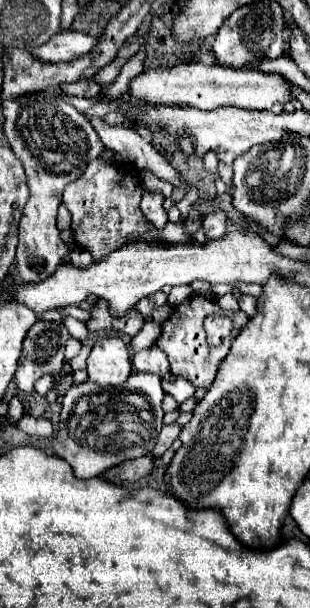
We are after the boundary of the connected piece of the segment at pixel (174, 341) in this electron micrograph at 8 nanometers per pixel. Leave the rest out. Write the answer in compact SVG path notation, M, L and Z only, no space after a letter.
M192 296L192 298L186 298L180 306L172 308L172 314L162 324L162 334L154 342L156 348L166 352L168 362L170 362L170 372L174 376L182 376L182 378L190 380L194 386L204 386L204 388L208 388L214 382L216 370L218 370L220 362L226 358L226 354L230 350L230 342L232 342L232 338L228 338L220 348L212 350L214 358L210 358L210 346L206 342L206 332L204 332L204 318L208 314L226 314L226 316L230 316L236 330L240 330L248 322L248 316L242 310L228 312L228 310L222 310L214 300L204 300L204 298Z

